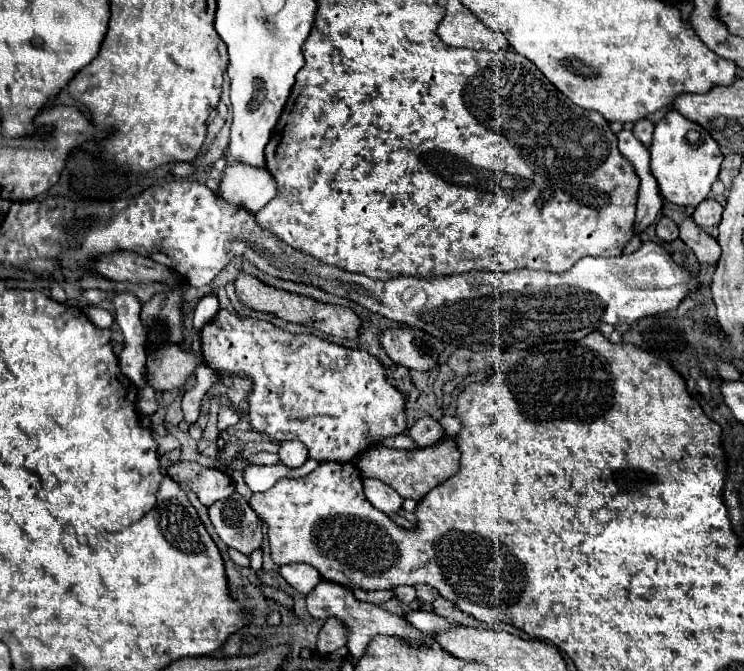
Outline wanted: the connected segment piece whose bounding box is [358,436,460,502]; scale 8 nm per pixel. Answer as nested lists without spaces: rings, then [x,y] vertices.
[[[444,436],[436,444],[428,448],[414,448],[414,450],[396,450],[396,448],[374,448],[366,452],[358,462],[364,478],[378,478],[390,484],[394,490],[400,492],[402,498],[420,500],[426,492],[430,492],[436,484],[448,480],[458,472],[460,466],[460,452],[456,448],[454,438]]]

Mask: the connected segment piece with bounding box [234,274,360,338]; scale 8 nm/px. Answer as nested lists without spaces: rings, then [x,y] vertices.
[[[240,274],[234,282],[236,286],[236,294],[238,298],[254,310],[262,310],[262,312],[272,312],[284,320],[292,320],[298,324],[308,324],[314,326],[326,334],[332,336],[342,336],[342,338],[356,338],[358,336],[358,328],[360,328],[360,318],[354,314],[352,308],[346,306],[336,306],[336,304],[326,304],[326,302],[318,302],[314,298],[302,296],[302,294],[294,294],[294,292],[286,292],[286,290],[276,290],[264,282],[260,282],[258,278],[250,276],[250,274]]]

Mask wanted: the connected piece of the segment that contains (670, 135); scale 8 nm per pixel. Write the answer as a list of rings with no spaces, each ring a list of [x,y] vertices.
[[[676,108],[668,110],[668,114],[656,124],[650,156],[650,168],[658,180],[660,194],[678,206],[698,206],[710,194],[724,160],[716,140],[712,140],[700,124],[684,118]]]

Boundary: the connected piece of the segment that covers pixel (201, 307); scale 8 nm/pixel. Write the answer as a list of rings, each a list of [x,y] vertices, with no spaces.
[[[212,294],[204,296],[204,298],[198,302],[196,310],[194,310],[194,328],[196,328],[196,330],[202,330],[202,326],[208,324],[208,322],[216,316],[218,308],[220,308],[220,306],[218,306],[218,298],[216,298],[216,296],[212,296]]]

